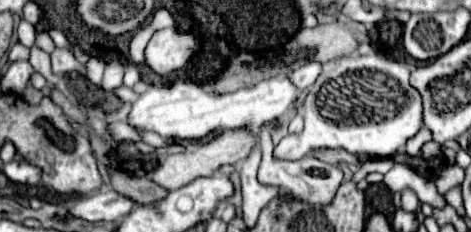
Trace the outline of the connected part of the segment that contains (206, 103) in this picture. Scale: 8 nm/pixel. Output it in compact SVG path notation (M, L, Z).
M274 76L274 78L262 80L254 88L244 88L230 94L210 94L210 92L204 92L194 82L184 82L176 78L170 84L160 84L160 86L150 84L148 90L142 96L138 96L138 100L134 102L128 122L134 128L158 132L162 138L172 136L182 140L204 138L206 134L214 130L240 128L240 126L246 126L252 132L258 132L270 120L284 116L284 112L292 108L296 96L298 96L298 88L286 76Z

